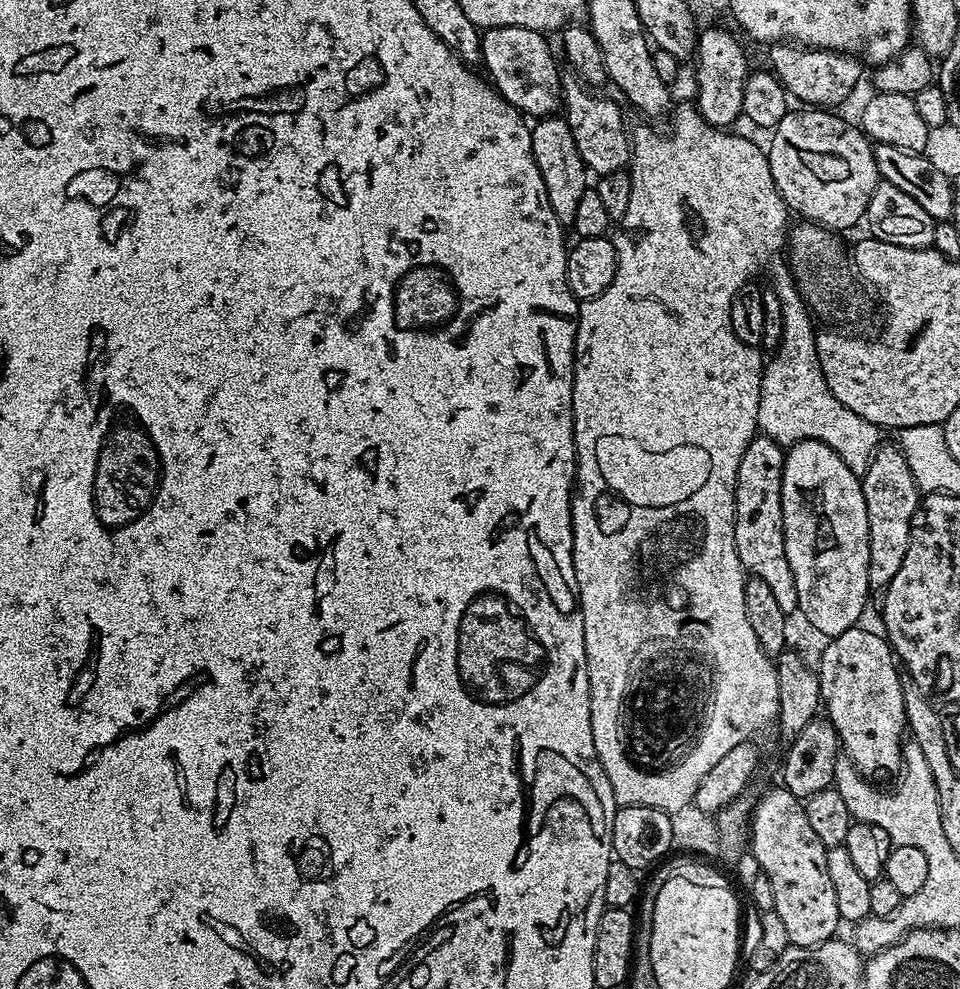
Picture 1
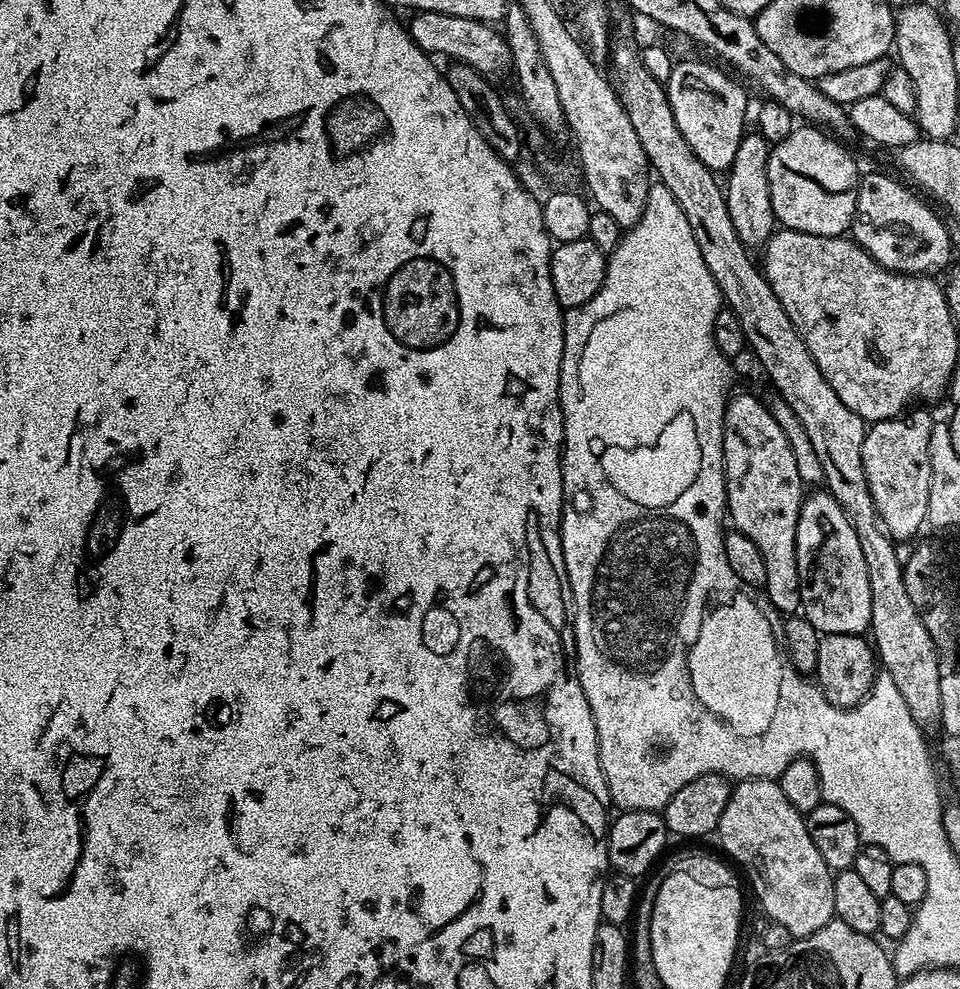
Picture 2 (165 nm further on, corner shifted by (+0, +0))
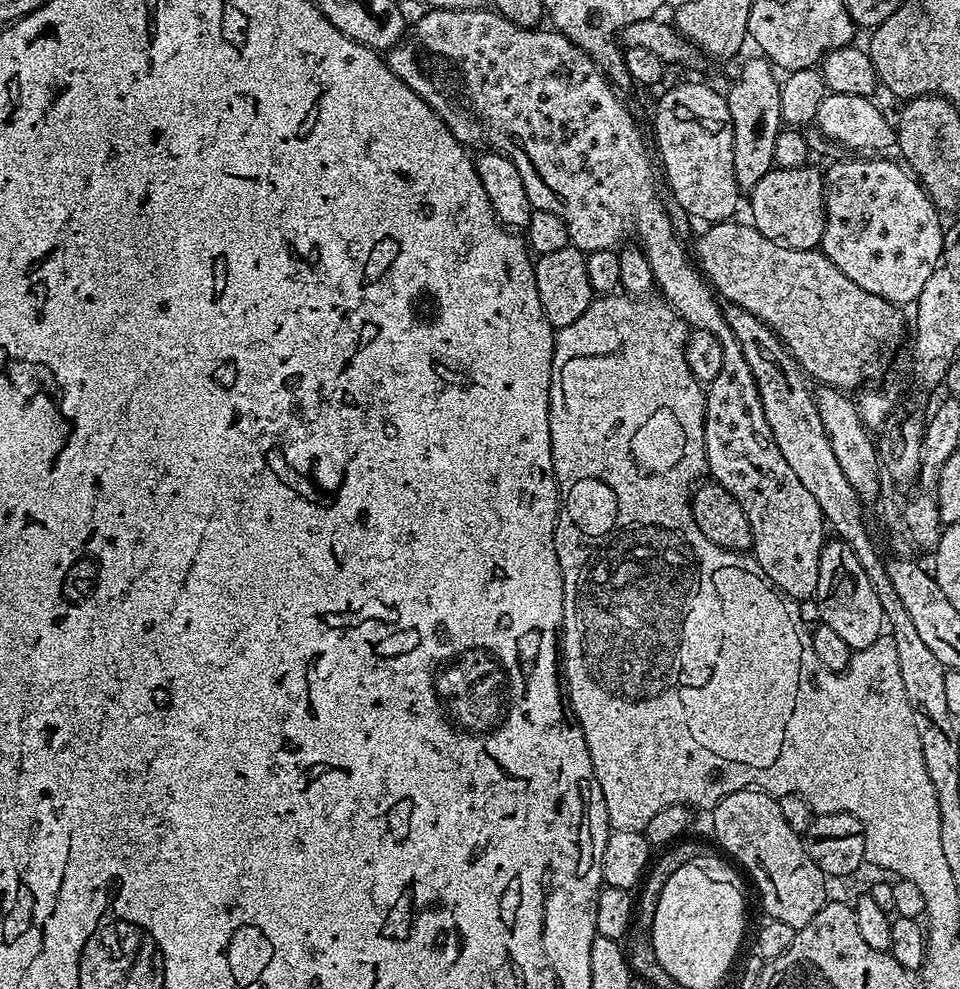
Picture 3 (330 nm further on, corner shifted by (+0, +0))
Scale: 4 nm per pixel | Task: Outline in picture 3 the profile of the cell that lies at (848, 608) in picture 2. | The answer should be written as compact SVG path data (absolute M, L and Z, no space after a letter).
M832 538L825 543L820 555L818 566L818 590L814 597L820 611L820 623L830 626L841 638L846 641L846 646L854 650L868 648L885 631L886 621L882 606L878 606L878 594L874 594L874 586L870 586L870 578L866 578L866 570L854 558L854 550L845 540Z

